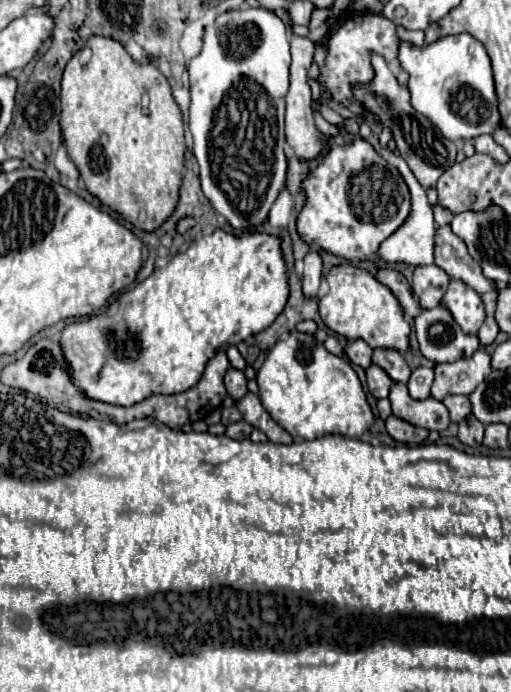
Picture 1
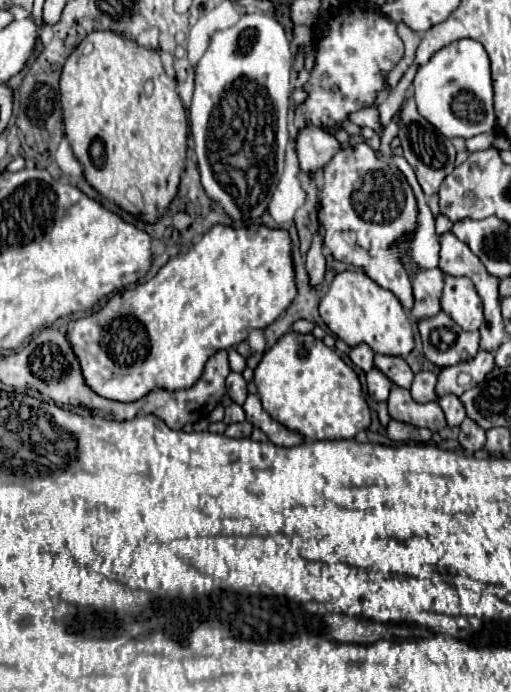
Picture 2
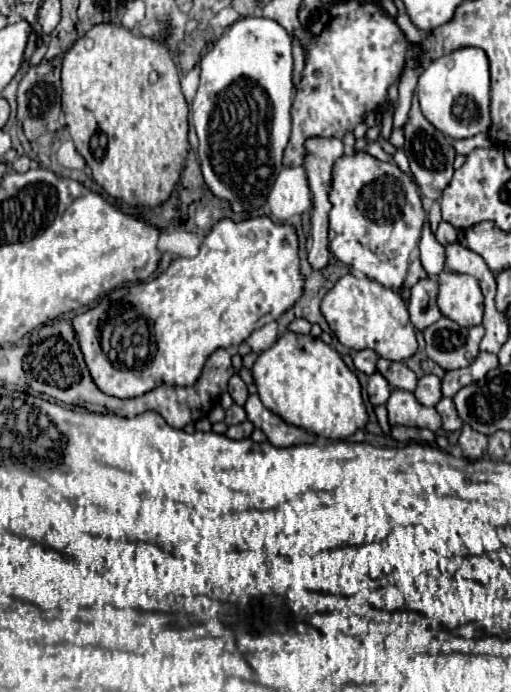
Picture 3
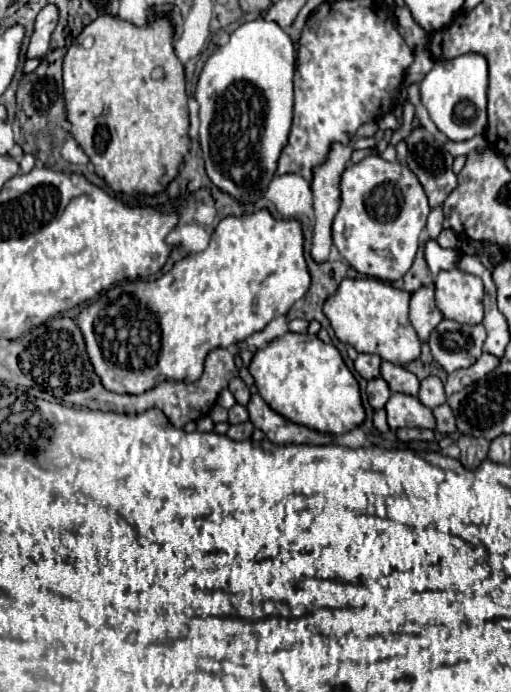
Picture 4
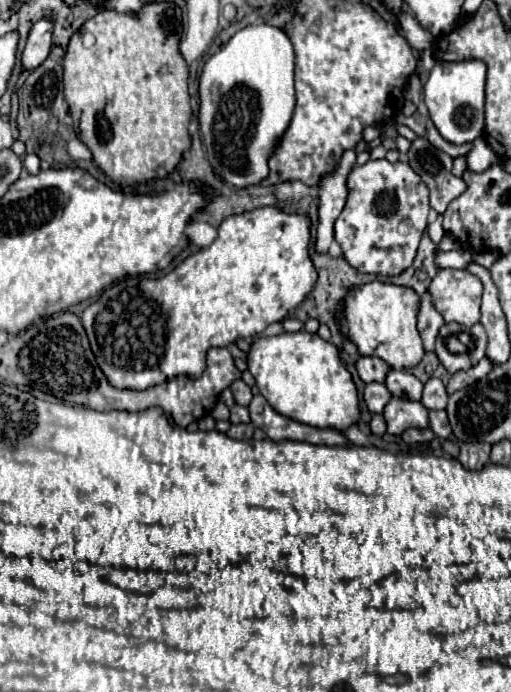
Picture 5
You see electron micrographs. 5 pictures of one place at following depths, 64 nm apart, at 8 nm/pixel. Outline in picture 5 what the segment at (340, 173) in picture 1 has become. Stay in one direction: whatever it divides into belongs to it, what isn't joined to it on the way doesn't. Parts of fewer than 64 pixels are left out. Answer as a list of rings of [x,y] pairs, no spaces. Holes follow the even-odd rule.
[[[368,160],[348,174],[348,200],[334,224],[334,238],[358,272],[396,276],[412,264],[428,226],[428,212],[428,188],[406,162]]]

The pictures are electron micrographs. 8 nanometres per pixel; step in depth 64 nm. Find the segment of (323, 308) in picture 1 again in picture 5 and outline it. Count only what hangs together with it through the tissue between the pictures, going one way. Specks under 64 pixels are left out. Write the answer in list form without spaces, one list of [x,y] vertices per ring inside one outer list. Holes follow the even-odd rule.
[[[374,280],[348,288],[348,294],[342,298],[342,310],[338,310],[334,318],[338,326],[344,328],[348,340],[358,346],[362,356],[378,356],[390,368],[406,370],[414,368],[424,356],[422,340],[416,330],[418,302],[420,296],[412,288]]]

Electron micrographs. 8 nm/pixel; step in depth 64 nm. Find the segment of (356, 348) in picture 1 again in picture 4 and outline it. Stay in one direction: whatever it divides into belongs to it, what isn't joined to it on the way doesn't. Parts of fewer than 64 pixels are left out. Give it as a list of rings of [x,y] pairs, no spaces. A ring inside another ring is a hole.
[[[358,354],[358,358],[354,360],[354,368],[362,378],[372,380],[380,374],[380,362],[382,360],[376,354]]]

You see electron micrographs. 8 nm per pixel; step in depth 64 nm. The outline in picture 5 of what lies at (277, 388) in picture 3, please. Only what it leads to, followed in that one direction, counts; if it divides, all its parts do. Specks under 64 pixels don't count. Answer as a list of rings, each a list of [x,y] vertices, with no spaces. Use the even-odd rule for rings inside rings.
[[[306,330],[258,338],[248,352],[248,370],[256,378],[260,394],[280,412],[314,428],[336,428],[344,432],[360,420],[358,392],[350,372],[340,360],[340,350]]]

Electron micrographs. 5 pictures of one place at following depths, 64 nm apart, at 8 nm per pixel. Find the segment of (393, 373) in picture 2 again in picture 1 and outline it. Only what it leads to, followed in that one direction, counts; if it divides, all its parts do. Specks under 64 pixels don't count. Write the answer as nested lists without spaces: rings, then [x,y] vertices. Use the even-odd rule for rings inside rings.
[[[374,348],[372,362],[378,364],[394,382],[404,382],[406,384],[408,378],[410,378],[410,366],[406,364],[406,360],[402,358],[402,354],[398,350]]]

